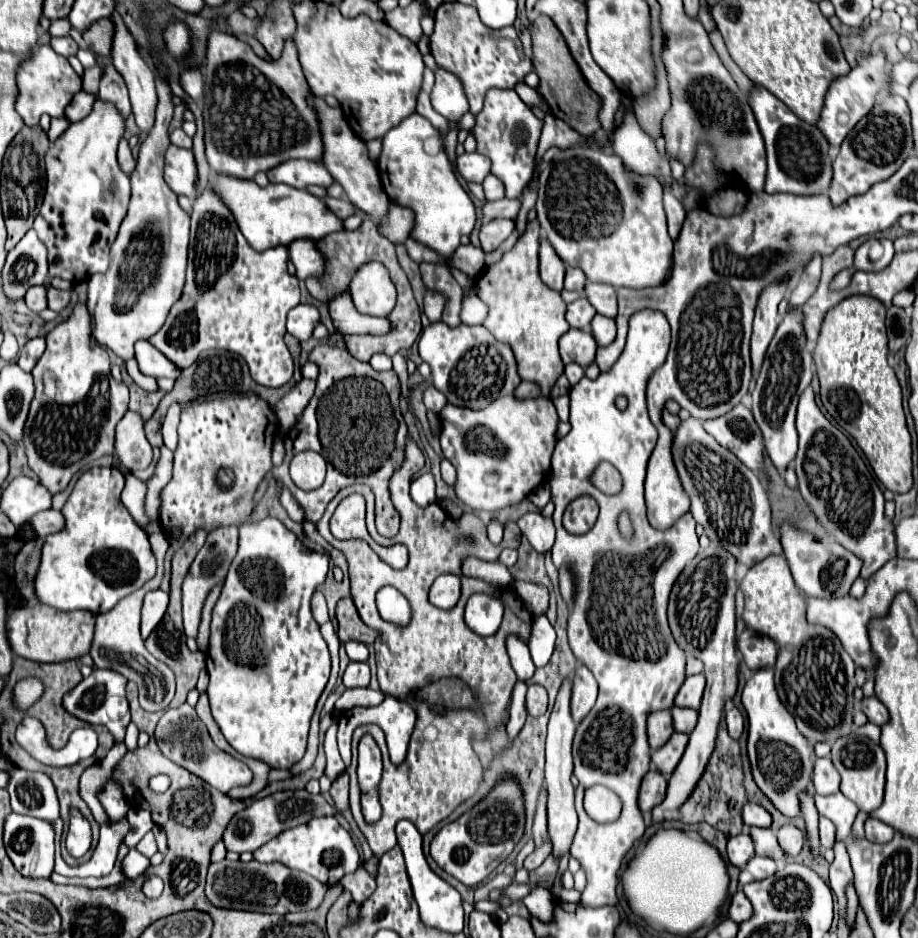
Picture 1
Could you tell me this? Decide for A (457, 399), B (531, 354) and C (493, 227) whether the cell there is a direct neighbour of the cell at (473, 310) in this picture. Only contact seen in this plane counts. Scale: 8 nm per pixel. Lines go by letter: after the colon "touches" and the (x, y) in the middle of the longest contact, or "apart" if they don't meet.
A: touches (471, 325)
B: touches (485, 306)
C: apart

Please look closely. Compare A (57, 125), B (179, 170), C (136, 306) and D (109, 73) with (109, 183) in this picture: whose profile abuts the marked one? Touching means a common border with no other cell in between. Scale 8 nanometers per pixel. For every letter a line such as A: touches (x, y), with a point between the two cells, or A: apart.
A: touches (62, 133)
B: apart
C: touches (117, 232)
D: touches (113, 103)

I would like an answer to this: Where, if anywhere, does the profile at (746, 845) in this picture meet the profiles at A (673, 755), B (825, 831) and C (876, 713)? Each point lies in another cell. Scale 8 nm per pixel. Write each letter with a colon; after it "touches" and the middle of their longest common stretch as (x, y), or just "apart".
A: apart
B: apart
C: apart

